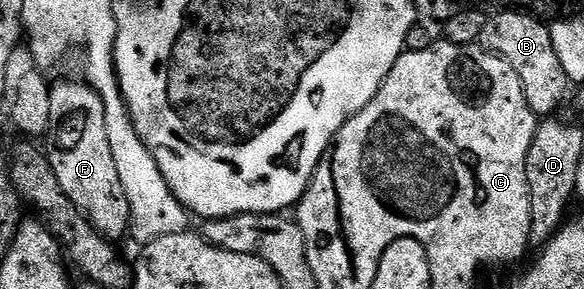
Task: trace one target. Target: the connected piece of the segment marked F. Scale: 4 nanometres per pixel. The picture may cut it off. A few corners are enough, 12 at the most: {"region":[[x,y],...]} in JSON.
{"region":[[51,85],[45,152],[61,191],[112,243],[131,228],[105,103]]}

